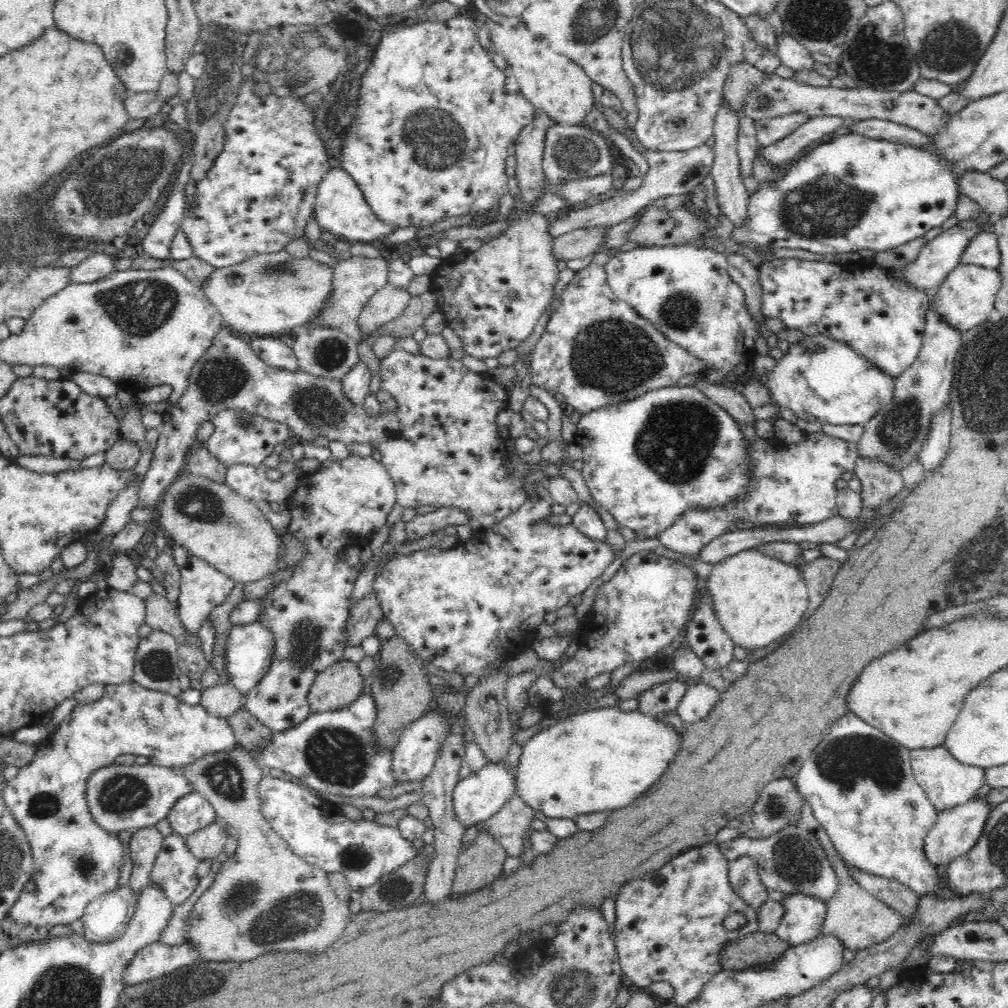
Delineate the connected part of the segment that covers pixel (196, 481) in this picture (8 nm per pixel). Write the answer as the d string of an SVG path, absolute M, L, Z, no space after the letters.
M182 472L180 478L168 486L154 513L159 516L160 527L164 528L167 538L170 538L173 544L186 547L188 552L204 559L216 570L240 584L262 580L271 576L275 570L286 567L278 559L281 537L278 537L266 515L258 509L254 500L236 494L226 483L220 484L202 476Z

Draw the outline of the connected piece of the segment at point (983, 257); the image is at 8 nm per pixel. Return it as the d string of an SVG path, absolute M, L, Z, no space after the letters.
M990 230L980 232L966 246L960 263L975 264L984 268L998 269L1000 266L1000 249L998 237Z

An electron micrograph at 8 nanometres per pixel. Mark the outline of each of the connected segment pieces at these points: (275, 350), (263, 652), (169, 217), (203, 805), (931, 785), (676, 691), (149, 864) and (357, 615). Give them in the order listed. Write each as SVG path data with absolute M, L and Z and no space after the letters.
M257 336L253 338L251 348L260 360L270 367L291 372L299 370L297 357L286 338Z
M260 621L232 625L225 649L225 672L229 676L230 684L242 694L248 694L270 670L272 654L274 654L274 635Z
M178 185L167 197L162 212L157 216L143 239L144 254L166 260L171 258L170 246L175 234L181 229L187 213L186 194Z
M196 791L181 796L167 815L174 832L184 838L214 823L216 817L205 795Z
M944 745L934 748L910 749L910 760L915 779L924 789L930 803L935 806L938 813L976 799L978 790L986 784L986 773L982 767L962 764L950 754Z
M676 677L652 688L640 692L636 699L639 701L638 711L652 715L668 725L674 727L676 733L684 733L686 724L676 712L688 683Z
M154 826L132 832L129 854L133 870L128 886L138 897L142 890L151 883L154 860L160 852L162 844L163 838Z
M377 594L369 595L353 604L346 623L346 646L360 646L364 638L375 634L378 622L384 618Z

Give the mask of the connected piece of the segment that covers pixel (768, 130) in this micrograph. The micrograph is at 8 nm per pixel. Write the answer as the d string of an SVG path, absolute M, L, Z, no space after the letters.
M793 112L778 118L756 121L758 146L767 147L782 140L782 138L797 130L802 124L809 122L811 118L806 112Z

